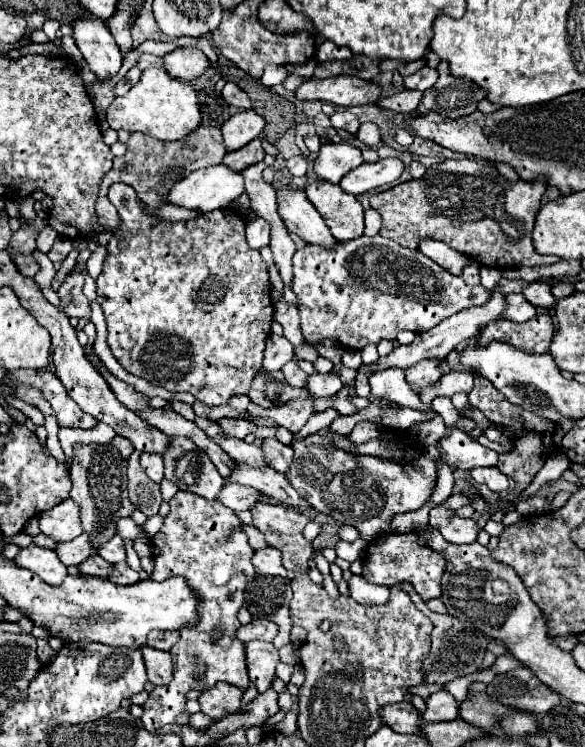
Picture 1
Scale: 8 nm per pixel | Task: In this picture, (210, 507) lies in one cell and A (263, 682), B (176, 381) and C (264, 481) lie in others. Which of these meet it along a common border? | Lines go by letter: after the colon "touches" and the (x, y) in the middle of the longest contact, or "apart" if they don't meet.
A: touches (245, 664)
B: apart
C: apart

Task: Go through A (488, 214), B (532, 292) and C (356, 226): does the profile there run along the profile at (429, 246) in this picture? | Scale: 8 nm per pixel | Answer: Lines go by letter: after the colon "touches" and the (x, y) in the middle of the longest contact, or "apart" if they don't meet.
A: touches (448, 246)
B: apart
C: apart

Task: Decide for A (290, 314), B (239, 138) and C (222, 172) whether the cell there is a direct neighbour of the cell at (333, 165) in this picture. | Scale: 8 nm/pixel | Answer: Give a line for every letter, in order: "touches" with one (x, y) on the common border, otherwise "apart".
A: apart
B: apart
C: apart

